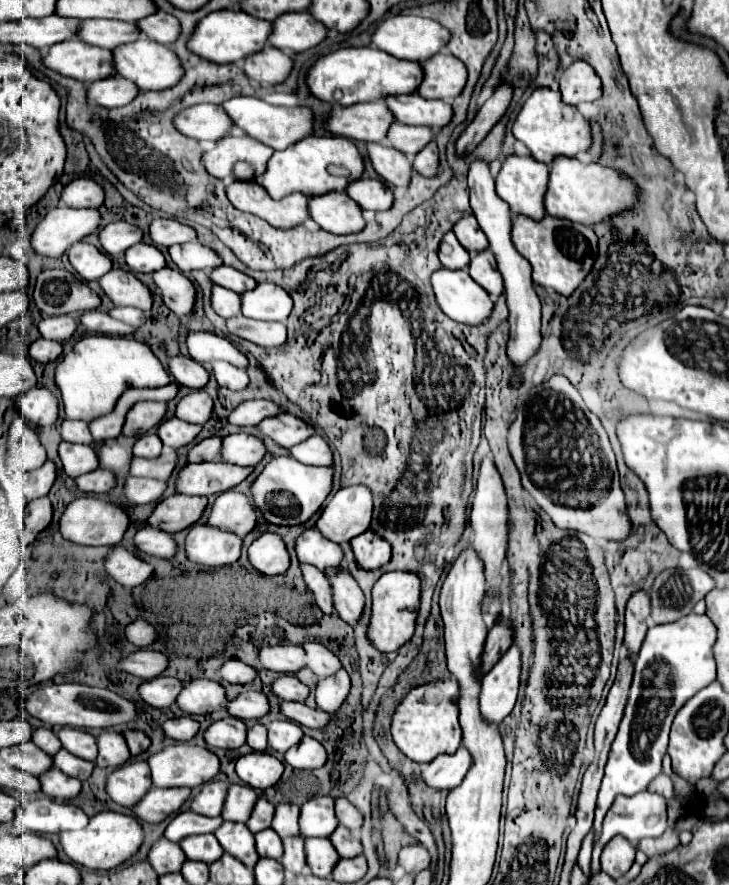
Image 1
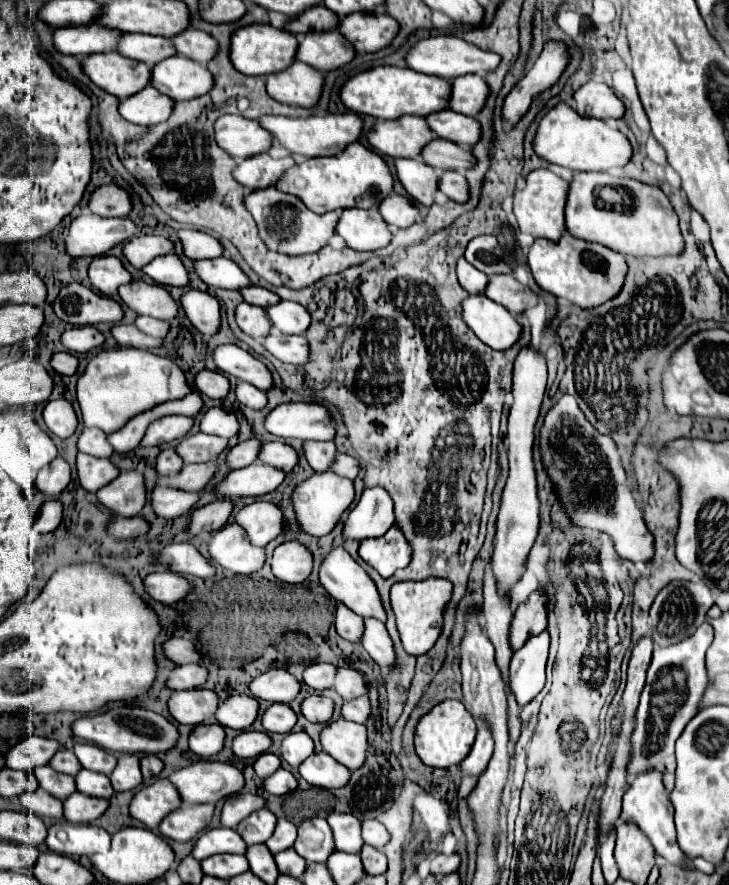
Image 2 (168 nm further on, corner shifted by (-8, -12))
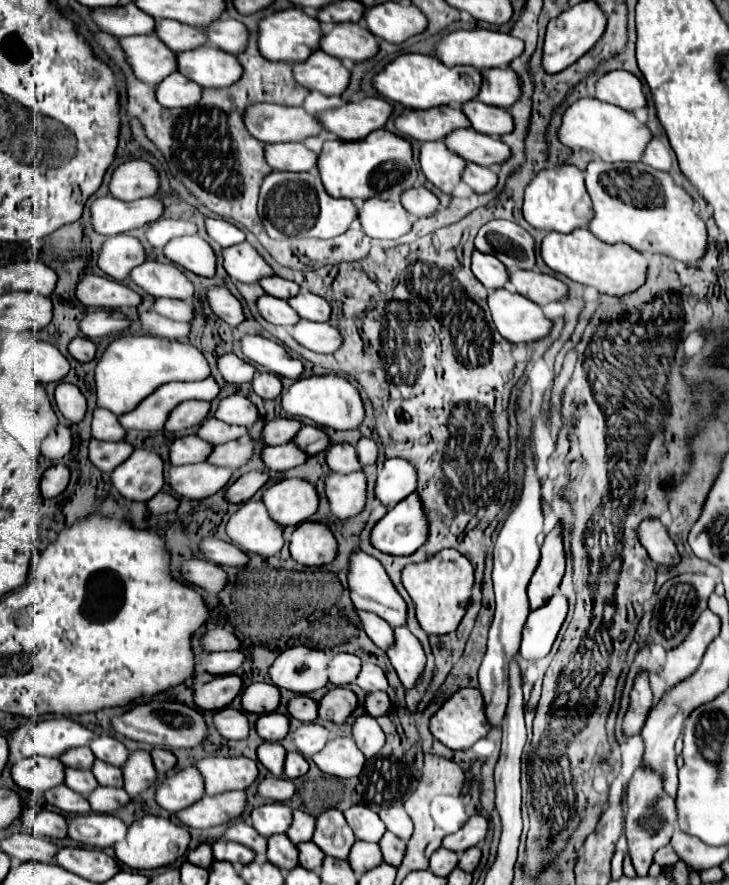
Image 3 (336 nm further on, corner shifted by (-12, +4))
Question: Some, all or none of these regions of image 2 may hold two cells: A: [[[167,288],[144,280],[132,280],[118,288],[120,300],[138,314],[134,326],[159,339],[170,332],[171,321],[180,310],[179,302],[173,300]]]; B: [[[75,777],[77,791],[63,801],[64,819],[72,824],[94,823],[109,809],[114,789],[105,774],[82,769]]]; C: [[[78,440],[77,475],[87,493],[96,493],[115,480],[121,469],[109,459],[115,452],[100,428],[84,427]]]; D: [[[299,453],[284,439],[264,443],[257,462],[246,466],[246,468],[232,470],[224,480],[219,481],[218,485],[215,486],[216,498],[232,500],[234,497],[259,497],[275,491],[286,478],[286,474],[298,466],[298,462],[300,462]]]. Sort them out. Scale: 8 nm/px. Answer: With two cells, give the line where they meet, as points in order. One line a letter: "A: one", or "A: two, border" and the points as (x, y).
A: two, border (138, 315), (150, 315), (170, 322)
B: two, border (77, 791), (93, 796), (109, 799)
C: two, border (78, 452), (93, 456), (108, 459)
D: two, border (257, 461), (278, 467), (286, 473)

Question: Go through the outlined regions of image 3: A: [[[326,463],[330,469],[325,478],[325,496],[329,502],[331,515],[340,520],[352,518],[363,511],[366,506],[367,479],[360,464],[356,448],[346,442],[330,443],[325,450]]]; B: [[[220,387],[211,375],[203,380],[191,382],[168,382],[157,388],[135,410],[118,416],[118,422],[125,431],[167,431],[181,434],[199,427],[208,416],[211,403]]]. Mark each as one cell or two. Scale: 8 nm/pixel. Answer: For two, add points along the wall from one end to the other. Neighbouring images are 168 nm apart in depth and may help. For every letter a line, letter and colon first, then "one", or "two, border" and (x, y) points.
A: two, border (362, 470), (358, 469), (348, 472), (330, 471)
B: two, border (209, 401), (201, 399), (181, 401), (168, 413), (163, 422), (164, 430)

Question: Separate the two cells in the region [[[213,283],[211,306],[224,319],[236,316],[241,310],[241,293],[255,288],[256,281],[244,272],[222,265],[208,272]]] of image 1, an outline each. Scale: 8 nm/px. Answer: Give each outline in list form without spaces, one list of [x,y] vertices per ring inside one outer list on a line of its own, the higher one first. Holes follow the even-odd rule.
[[[228,265],[212,269],[208,272],[208,278],[213,285],[223,286],[223,288],[228,288],[229,291],[237,292],[239,295],[256,286],[256,281],[251,276]]]
[[[213,285],[211,290],[211,306],[224,319],[236,316],[241,310],[241,295],[229,291],[223,286]]]

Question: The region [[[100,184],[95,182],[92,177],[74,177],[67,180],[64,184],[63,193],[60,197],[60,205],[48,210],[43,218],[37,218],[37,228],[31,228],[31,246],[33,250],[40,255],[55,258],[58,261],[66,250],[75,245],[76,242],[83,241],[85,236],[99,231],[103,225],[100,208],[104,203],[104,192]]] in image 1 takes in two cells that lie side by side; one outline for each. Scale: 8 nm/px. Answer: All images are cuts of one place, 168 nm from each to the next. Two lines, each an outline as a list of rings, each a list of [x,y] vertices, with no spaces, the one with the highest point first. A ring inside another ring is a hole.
[[[74,177],[65,182],[60,205],[75,209],[98,209],[104,203],[103,190],[92,177]]]
[[[59,205],[48,210],[43,218],[37,218],[36,221],[39,223],[37,228],[31,228],[33,233],[30,240],[32,249],[40,255],[41,259],[45,259],[44,256],[49,256],[49,258],[55,258],[55,261],[58,261],[71,245],[83,241],[85,236],[99,231],[103,225],[102,215],[98,209],[75,209],[65,205]]]

